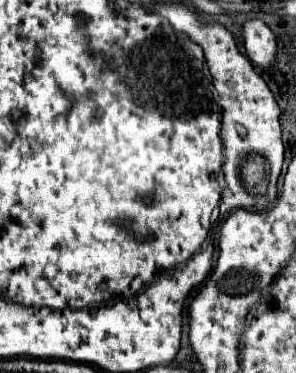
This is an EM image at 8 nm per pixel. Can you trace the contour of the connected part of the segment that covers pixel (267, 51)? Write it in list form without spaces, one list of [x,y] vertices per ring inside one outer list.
[[[254,18],[244,24],[244,46],[254,66],[268,70],[274,64],[276,52],[278,52],[276,38],[262,20]]]

